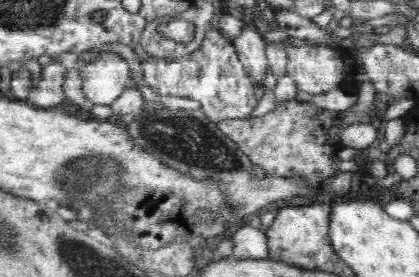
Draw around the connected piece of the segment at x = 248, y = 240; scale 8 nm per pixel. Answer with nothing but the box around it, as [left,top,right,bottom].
[229,223,268,261]

